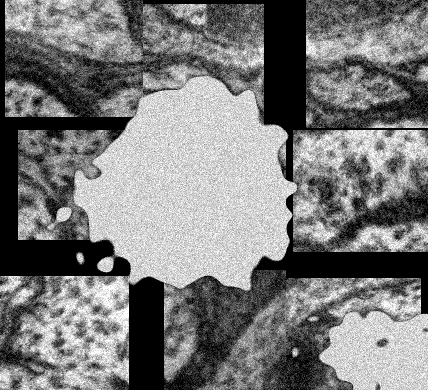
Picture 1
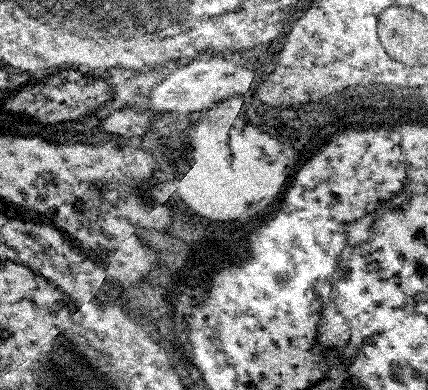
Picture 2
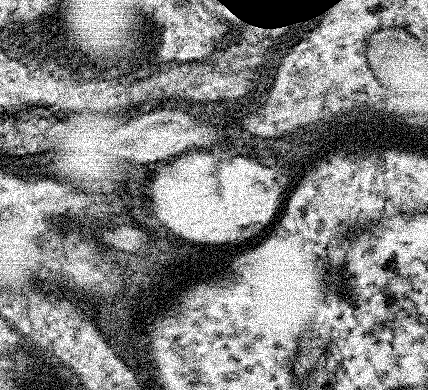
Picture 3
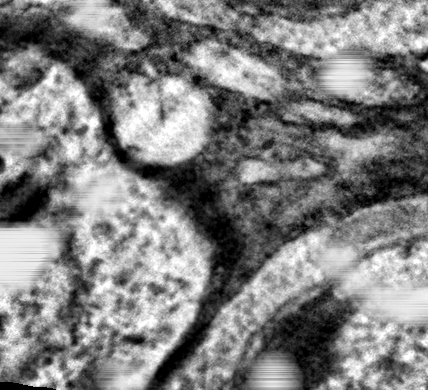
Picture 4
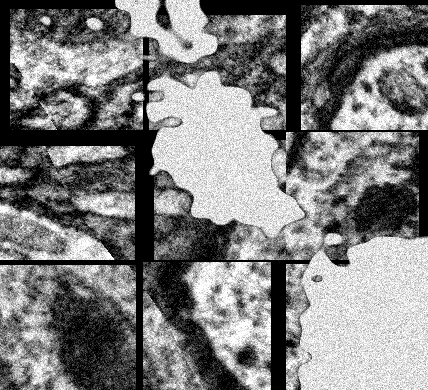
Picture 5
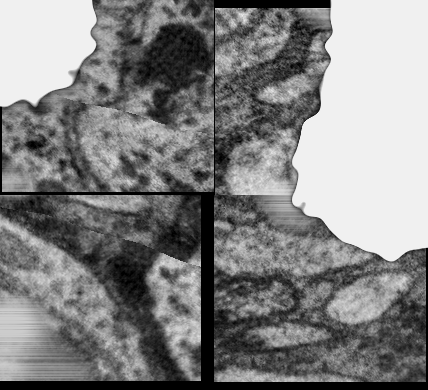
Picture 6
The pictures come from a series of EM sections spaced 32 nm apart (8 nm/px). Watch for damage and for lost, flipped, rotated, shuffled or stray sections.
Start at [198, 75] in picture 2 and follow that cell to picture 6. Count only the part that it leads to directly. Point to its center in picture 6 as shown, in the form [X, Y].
[367, 298]

